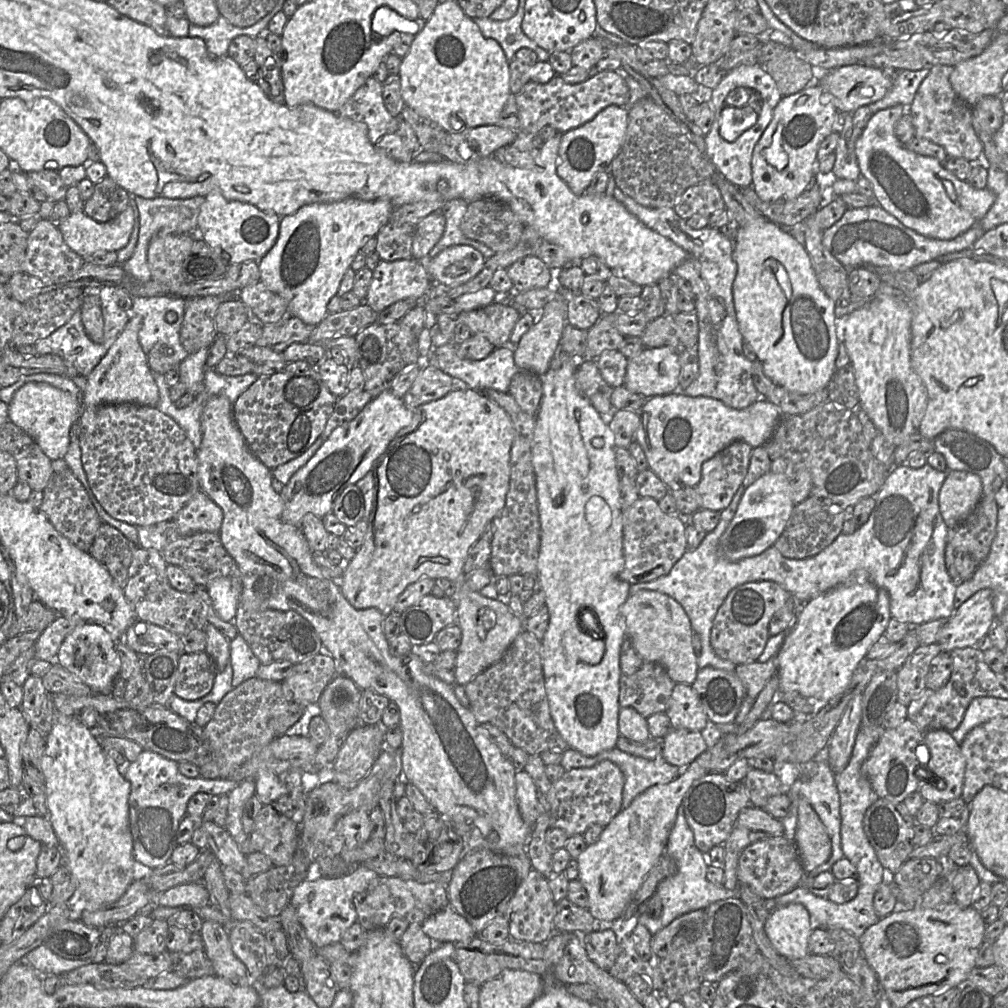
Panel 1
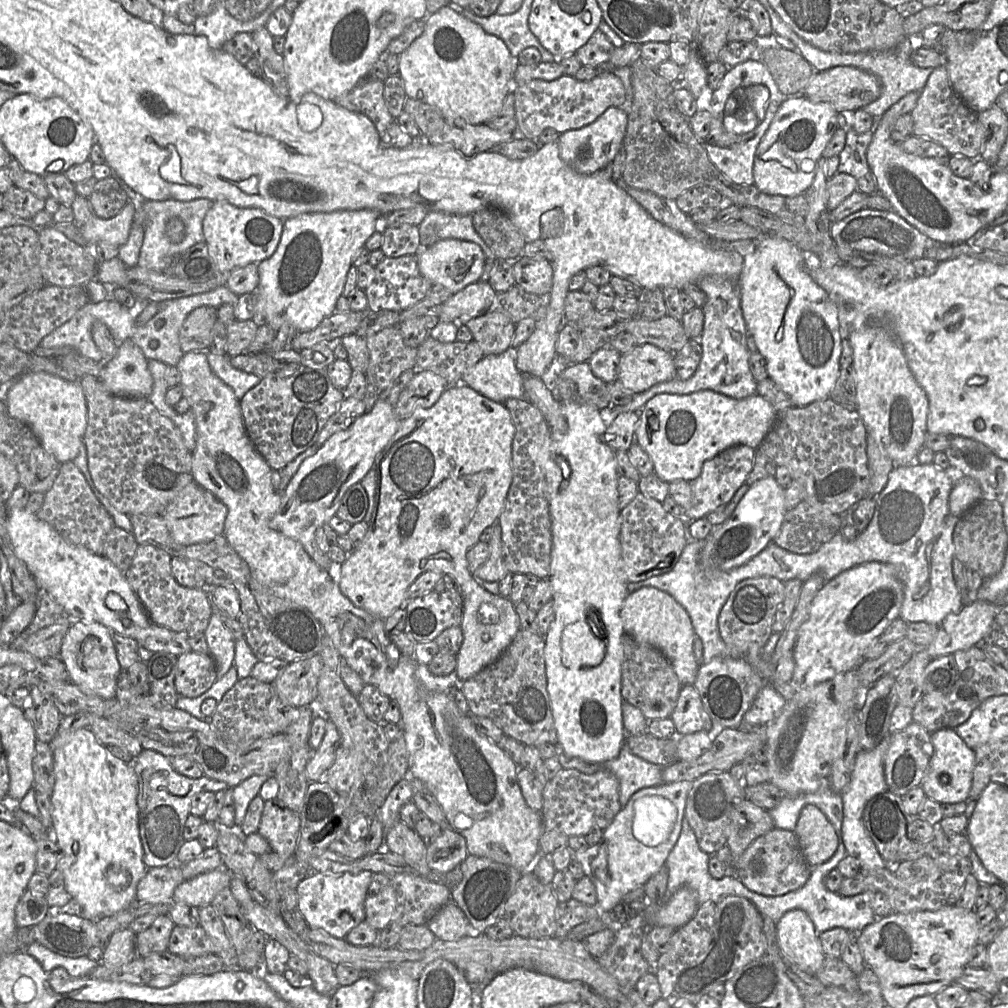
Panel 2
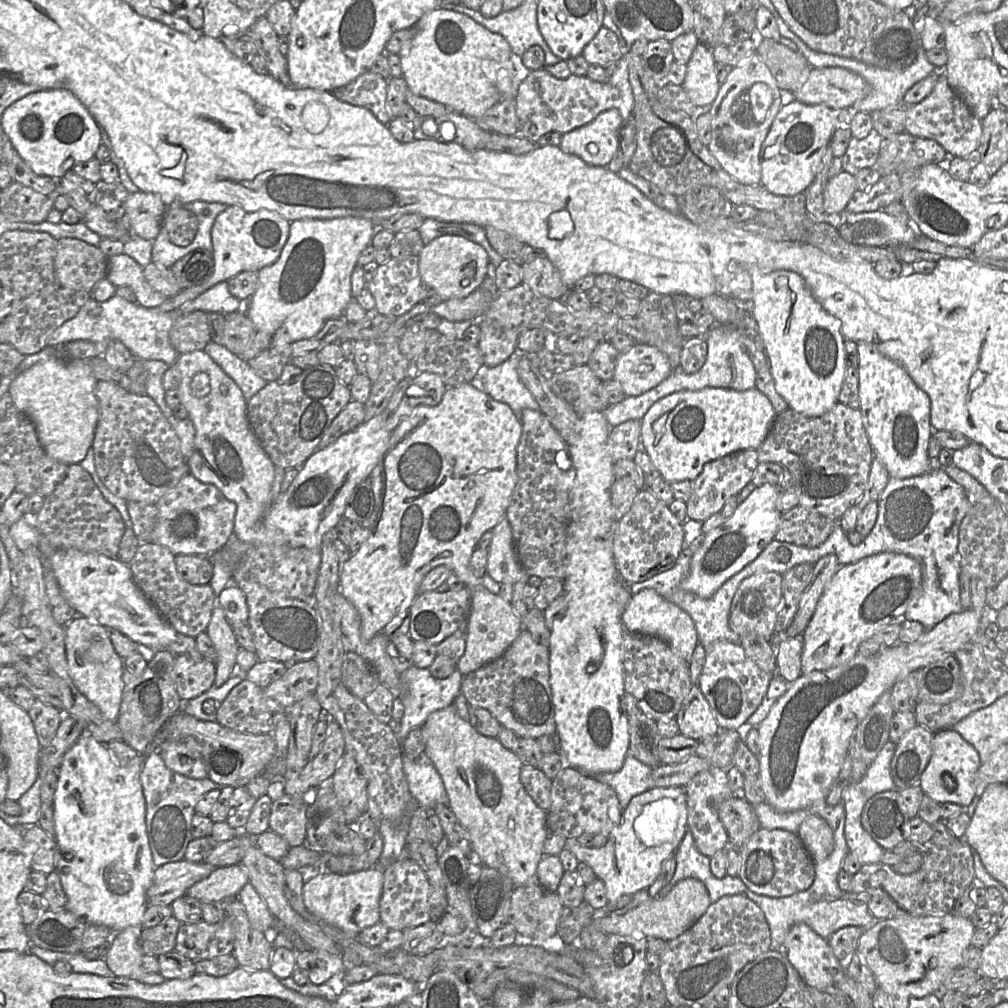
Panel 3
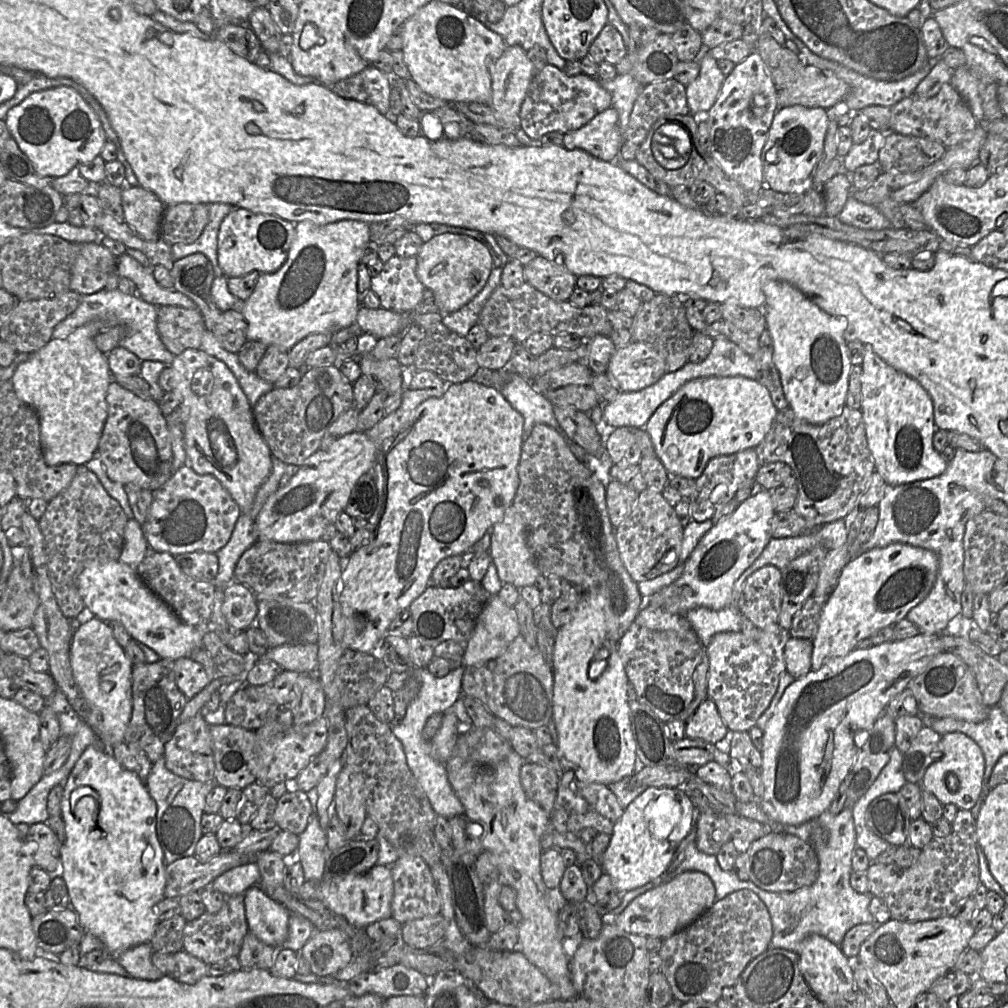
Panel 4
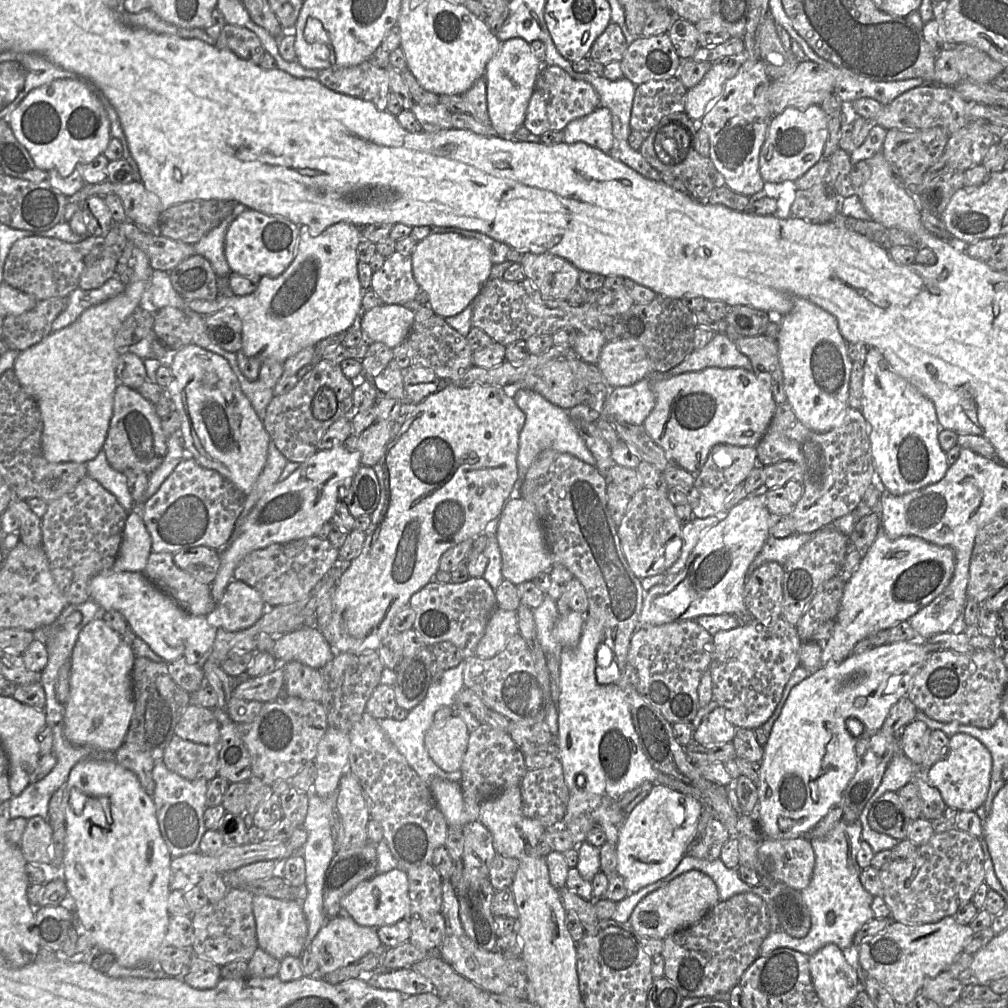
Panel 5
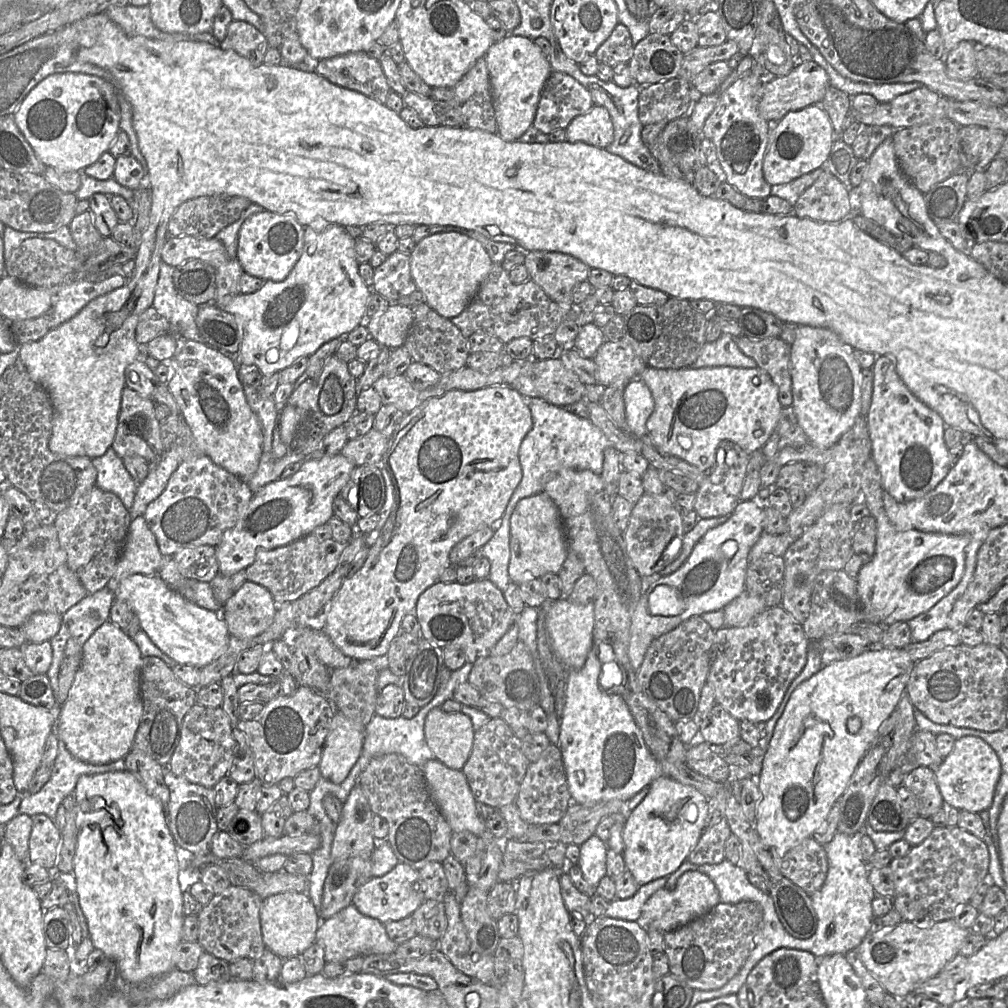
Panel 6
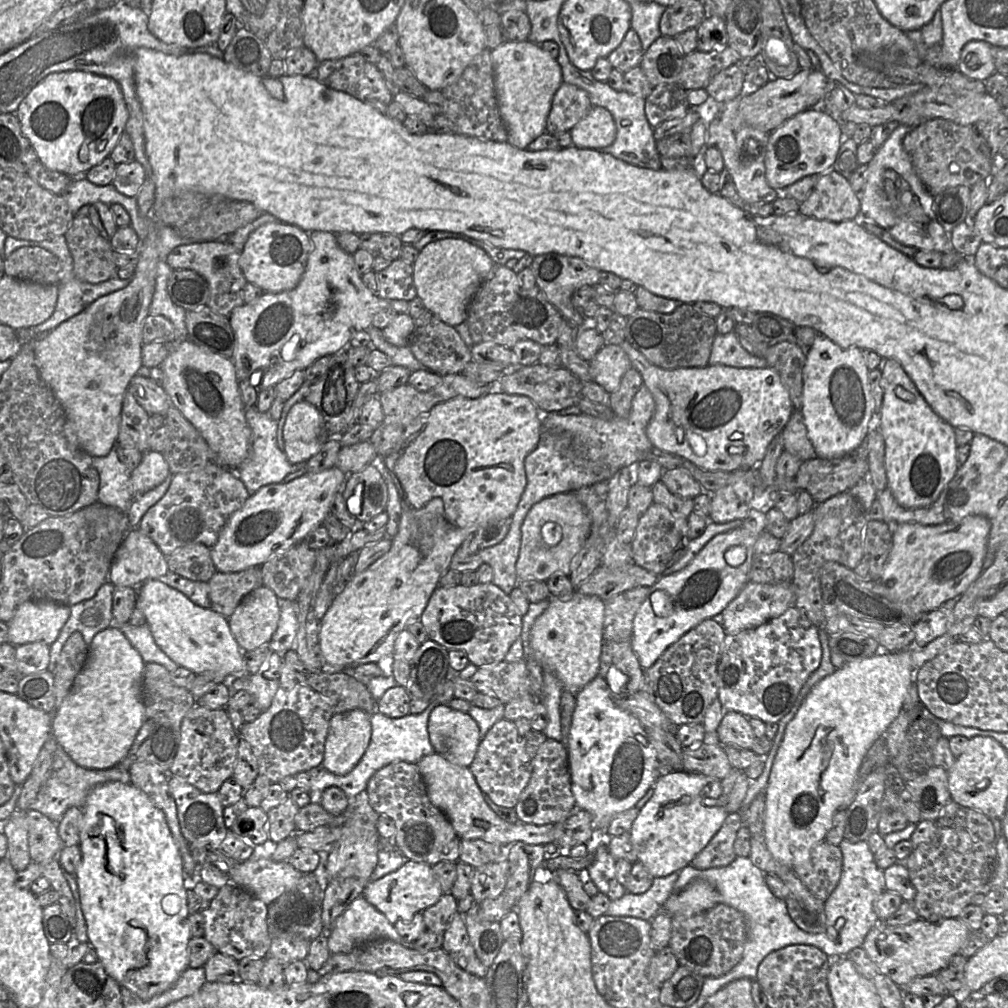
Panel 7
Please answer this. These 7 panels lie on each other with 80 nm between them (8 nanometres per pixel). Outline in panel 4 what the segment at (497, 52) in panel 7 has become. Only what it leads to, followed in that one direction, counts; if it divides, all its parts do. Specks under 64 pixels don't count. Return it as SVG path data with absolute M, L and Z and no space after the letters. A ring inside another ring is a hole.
M519 45L507 46L506 50L491 65L492 93L490 106L500 114L519 116L521 105L525 99L536 69L527 57L527 51Z

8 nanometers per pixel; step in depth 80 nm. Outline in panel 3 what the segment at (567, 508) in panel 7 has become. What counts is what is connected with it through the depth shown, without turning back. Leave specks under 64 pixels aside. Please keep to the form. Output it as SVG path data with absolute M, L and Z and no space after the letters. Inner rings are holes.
M505 516L492 529L486 573L499 584L516 582L527 584L530 577L516 557L512 529Z

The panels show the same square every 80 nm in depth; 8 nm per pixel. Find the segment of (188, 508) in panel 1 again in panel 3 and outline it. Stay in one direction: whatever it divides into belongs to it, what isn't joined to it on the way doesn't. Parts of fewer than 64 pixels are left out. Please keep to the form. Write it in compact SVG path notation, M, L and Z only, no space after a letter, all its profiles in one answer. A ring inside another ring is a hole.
M186 474L157 503L158 518L151 542L168 548L174 555L210 556L221 549L234 533L237 505L214 484Z

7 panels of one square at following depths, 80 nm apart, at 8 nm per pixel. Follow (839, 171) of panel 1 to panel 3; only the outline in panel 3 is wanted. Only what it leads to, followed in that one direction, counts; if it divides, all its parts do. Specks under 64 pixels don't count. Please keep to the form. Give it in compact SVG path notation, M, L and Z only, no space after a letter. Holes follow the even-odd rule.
M874 128L864 139L852 137L841 157L842 169L855 176L863 168L876 167L883 143L884 139Z

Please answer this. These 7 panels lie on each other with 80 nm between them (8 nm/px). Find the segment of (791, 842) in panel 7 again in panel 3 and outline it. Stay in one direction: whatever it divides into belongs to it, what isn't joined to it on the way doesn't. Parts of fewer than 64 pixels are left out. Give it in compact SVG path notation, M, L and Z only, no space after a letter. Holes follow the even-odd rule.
M971 608L962 609L944 618L912 643L896 643L882 647L873 656L858 653L848 662L823 671L801 674L770 710L767 718L757 726L760 737L760 776L765 802L778 811L805 809L819 799L826 799L838 777L858 724L877 699L912 671L953 653L982 631L982 617Z

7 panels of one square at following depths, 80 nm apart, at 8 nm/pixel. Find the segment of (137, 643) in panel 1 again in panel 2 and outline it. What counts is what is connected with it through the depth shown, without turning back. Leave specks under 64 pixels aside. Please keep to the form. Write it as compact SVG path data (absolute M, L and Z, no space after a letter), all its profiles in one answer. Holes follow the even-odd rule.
M152 624L152 634L144 640L136 640L139 646L151 652L169 652L176 656L191 651L186 632L175 632L166 627Z

